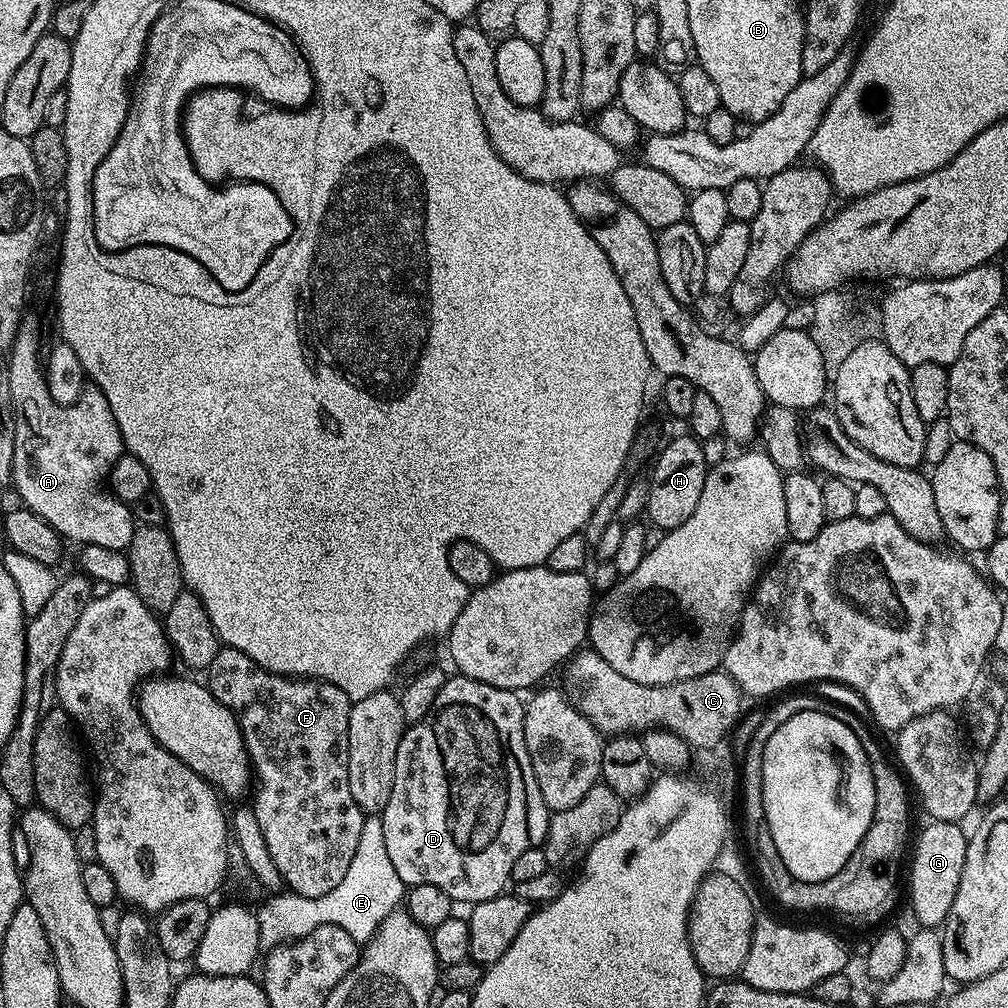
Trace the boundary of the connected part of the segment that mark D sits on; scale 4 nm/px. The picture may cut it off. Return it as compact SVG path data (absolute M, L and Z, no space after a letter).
M456 674L445 679L442 690L438 690L438 698L434 698L434 706L426 718L417 724L405 727L404 736L400 739L398 754L394 762L394 786L390 790L390 802L386 802L380 816L382 830L386 838L386 854L390 854L390 862L394 862L394 870L398 870L398 878L402 878L405 886L413 884L429 884L446 890L453 901L465 900L468 906L481 904L490 898L501 895L504 887L509 887L512 879L514 860L530 848L541 847L548 834L550 809L544 805L541 790L534 778L534 770L530 762L530 754L524 741L524 710L525 701L519 700L517 693L511 688L495 688L483 684L481 680L471 680L463 674Z

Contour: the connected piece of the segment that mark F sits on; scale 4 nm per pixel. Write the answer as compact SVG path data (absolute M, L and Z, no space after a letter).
M222 646L206 669L206 686L236 715L254 773L256 812L266 849L281 872L283 883L306 898L322 898L342 882L366 819L350 794L348 777L348 727L353 701L338 686L325 680L280 676L258 666L242 650Z

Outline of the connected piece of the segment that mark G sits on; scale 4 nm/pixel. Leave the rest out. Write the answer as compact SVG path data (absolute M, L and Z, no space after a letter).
M932 820L921 830L917 840L915 837L914 847L910 852L912 873L908 876L908 892L912 895L912 912L916 915L917 925L926 928L943 925L950 914L950 906L954 906L954 894L958 894L958 882L962 878L962 866L966 862L966 850L968 849L968 836L960 827L959 823L951 820Z

